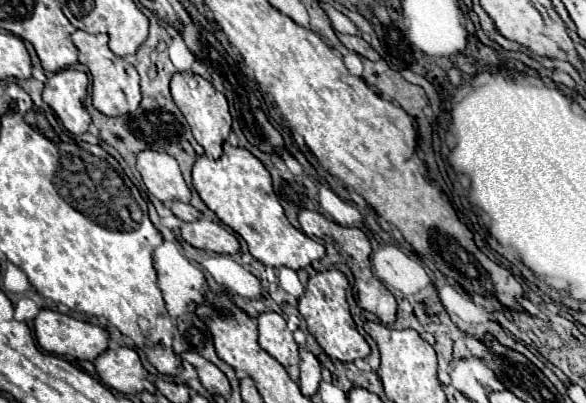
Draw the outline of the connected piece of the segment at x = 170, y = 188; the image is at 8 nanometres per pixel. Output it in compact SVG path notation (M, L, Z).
M143 150L137 156L137 170L147 190L163 204L169 204L175 200L187 204L191 200L191 190L183 180L179 164L169 154Z

